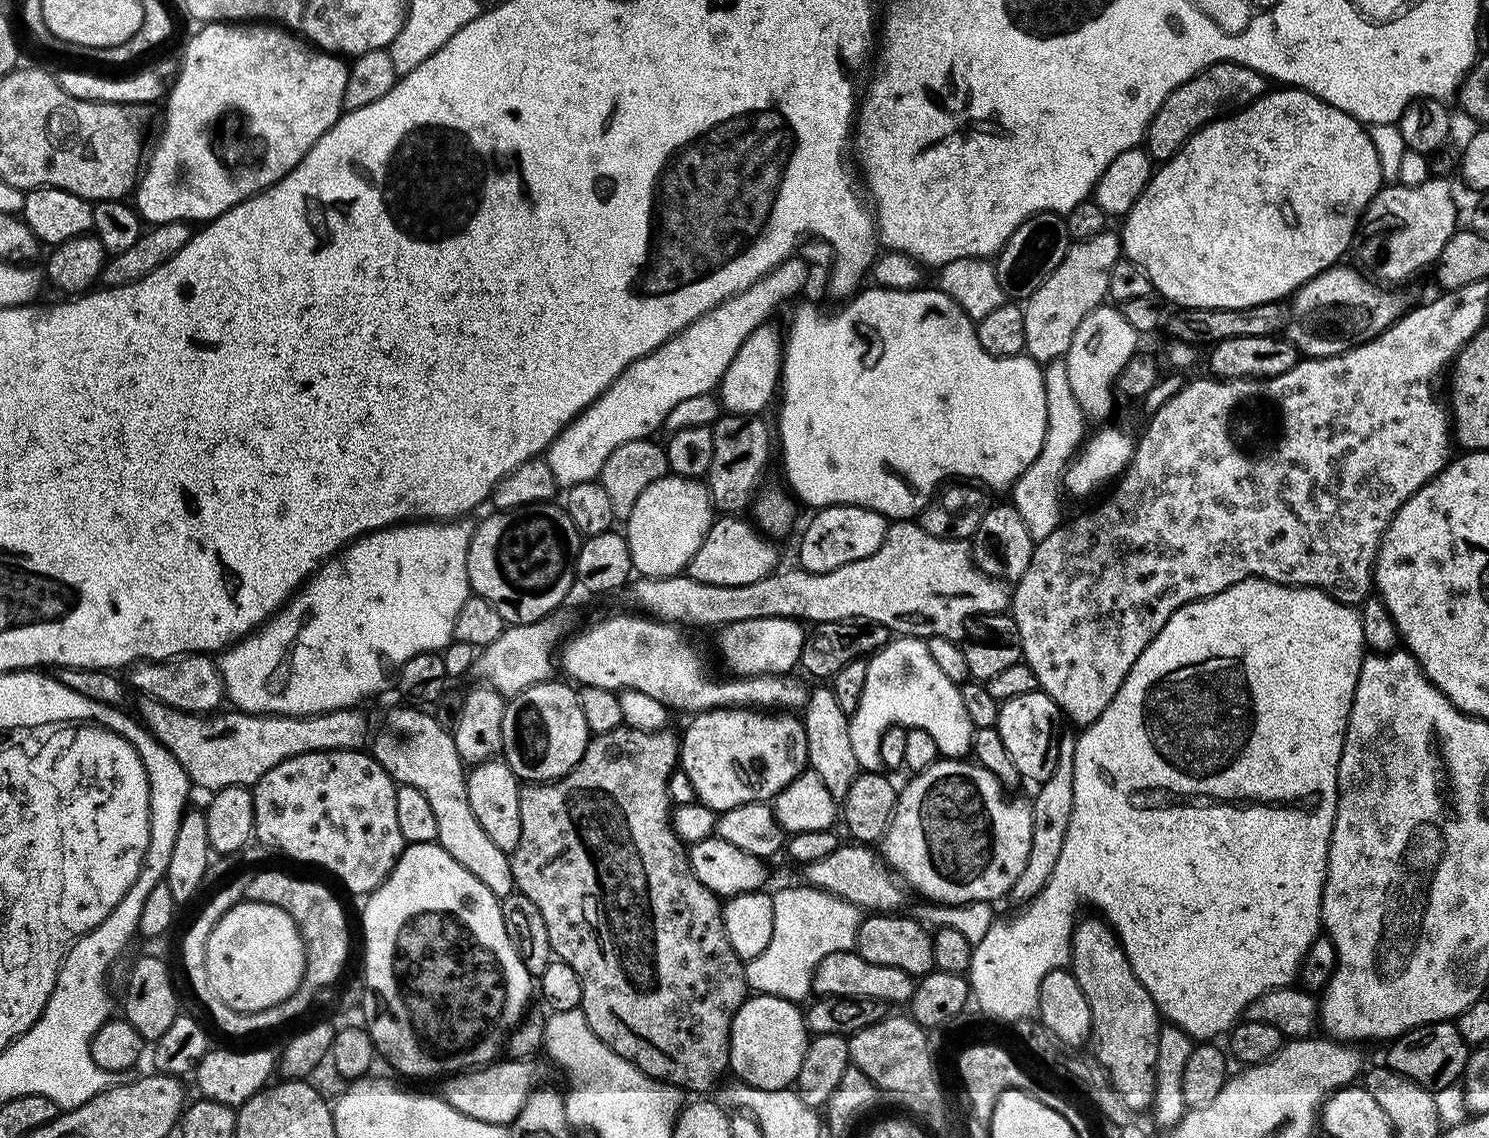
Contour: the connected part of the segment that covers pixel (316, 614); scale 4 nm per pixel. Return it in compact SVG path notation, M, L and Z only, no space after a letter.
M464 518L445 520L443 522L405 522L394 524L391 528L379 528L377 532L367 532L348 544L341 552L324 561L307 580L301 584L298 591L292 594L292 599L280 609L276 615L261 624L255 632L239 640L219 653L218 667L224 680L224 694L231 707L242 712L258 712L274 716L313 716L323 712L337 712L339 708L357 707L367 696L376 696L383 690L384 684L391 685L400 667L414 654L419 652L440 652L452 643L454 618L458 618L458 610L462 610L462 602L470 595L468 586L468 567L466 558L472 541L473 525Z

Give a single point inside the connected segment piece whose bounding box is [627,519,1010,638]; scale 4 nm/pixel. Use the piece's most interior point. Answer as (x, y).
(917, 584)

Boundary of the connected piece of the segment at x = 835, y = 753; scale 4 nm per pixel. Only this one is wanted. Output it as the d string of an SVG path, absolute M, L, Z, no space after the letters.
M831 687L812 688L808 693L808 702L802 709L804 733L806 734L806 754L808 768L822 778L826 790L838 802L846 798L846 790L854 783L854 778L860 775L862 769L858 758L854 758L854 746L850 746L849 713L838 706L838 698L834 698Z

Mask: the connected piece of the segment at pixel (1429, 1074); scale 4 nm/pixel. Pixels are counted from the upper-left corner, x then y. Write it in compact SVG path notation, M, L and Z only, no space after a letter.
M1439 1020L1437 1024L1421 1024L1418 1028L1403 1032L1387 1048L1387 1067L1429 1090L1448 1088L1455 1080L1457 1083L1464 1075L1470 1055L1470 1046L1462 1034L1458 1034L1455 1023L1446 1020Z

